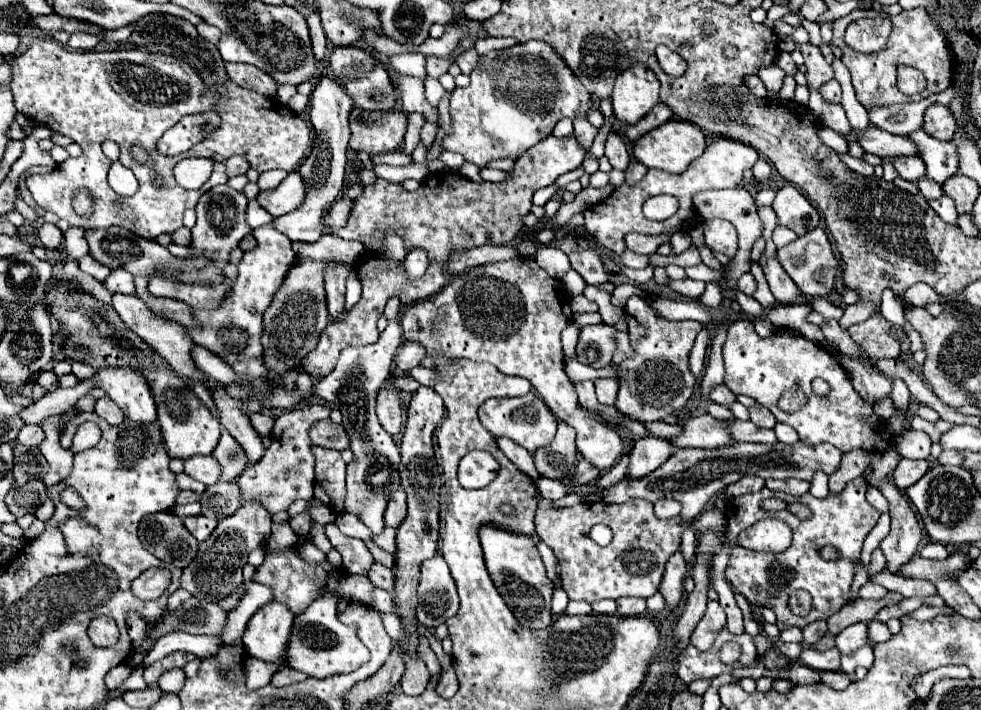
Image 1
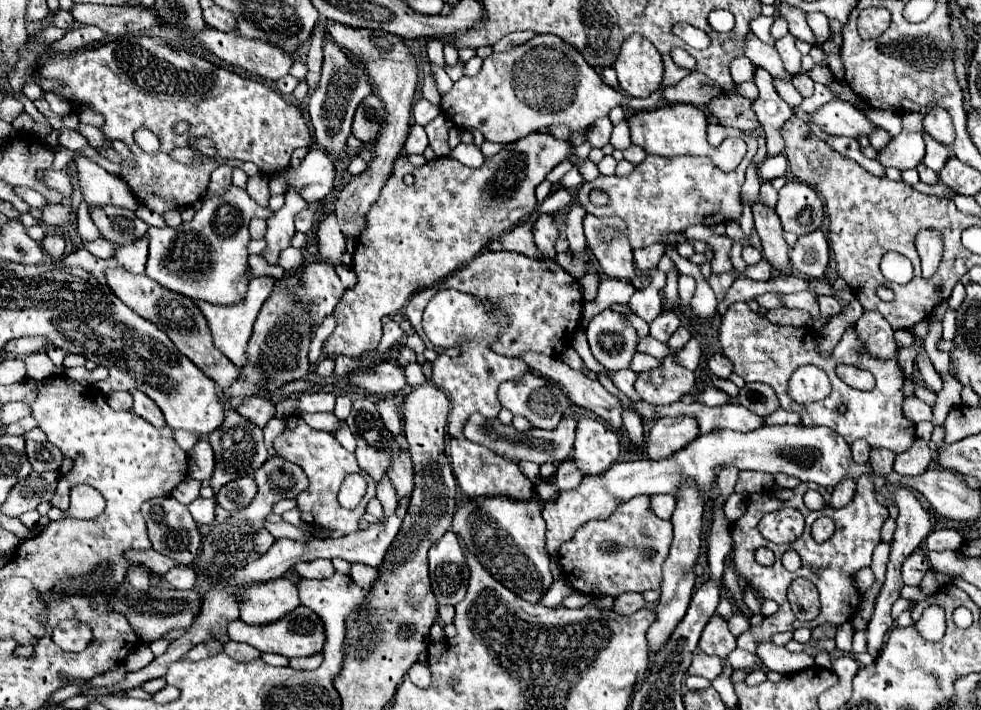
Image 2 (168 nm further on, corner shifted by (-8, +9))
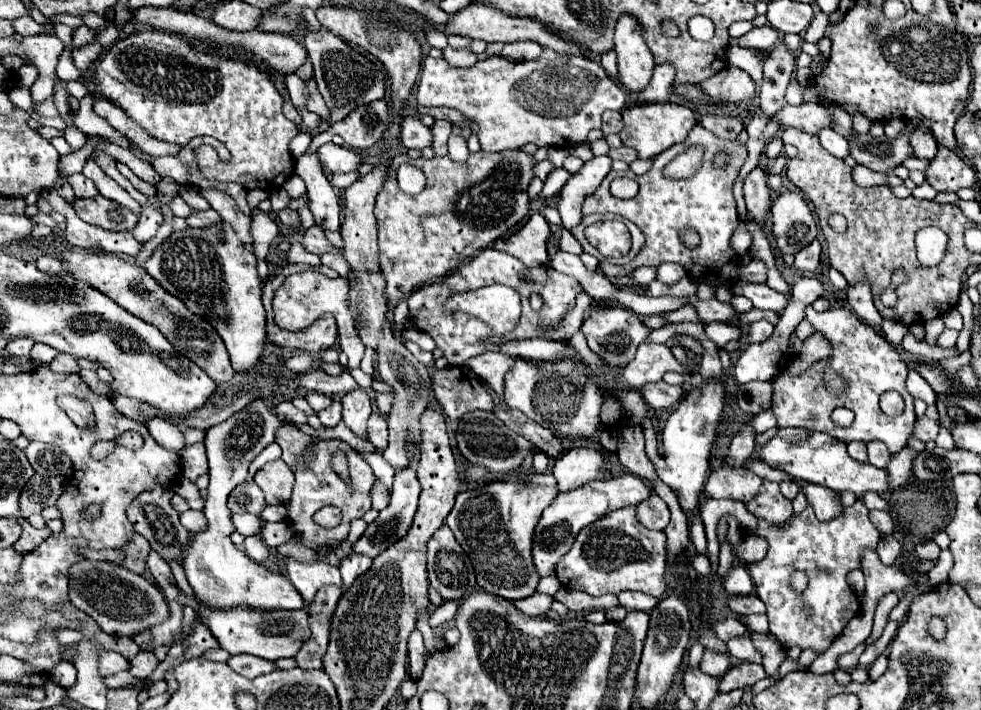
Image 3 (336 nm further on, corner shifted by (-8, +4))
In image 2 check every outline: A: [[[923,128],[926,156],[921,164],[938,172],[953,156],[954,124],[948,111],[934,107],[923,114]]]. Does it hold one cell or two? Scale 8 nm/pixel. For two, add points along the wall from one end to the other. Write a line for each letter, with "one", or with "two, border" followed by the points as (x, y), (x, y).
A: two, border (925, 134), (942, 144), (950, 146)

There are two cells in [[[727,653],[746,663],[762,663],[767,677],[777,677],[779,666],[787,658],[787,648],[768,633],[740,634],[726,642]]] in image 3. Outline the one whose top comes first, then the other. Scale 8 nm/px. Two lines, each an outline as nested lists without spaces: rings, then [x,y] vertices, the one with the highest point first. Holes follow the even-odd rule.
[[[755,633],[750,635],[754,647],[762,653],[762,666],[764,666],[767,677],[777,677],[779,666],[787,658],[787,648],[779,640],[768,633]]]
[[[740,634],[738,636],[734,636],[726,642],[726,647],[728,648],[727,653],[730,653],[732,658],[736,657],[746,663],[762,662],[762,653],[754,647],[754,644],[750,639],[750,635]]]

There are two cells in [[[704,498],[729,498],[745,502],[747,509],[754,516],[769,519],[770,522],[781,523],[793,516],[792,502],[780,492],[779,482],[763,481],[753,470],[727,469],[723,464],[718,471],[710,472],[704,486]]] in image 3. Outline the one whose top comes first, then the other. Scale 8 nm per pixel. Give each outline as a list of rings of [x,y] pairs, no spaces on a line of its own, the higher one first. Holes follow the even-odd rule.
[[[723,464],[718,471],[710,472],[704,486],[704,498],[729,498],[749,503],[761,493],[763,478],[753,470],[727,469]]]
[[[764,481],[761,493],[753,501],[746,503],[746,506],[754,516],[774,523],[784,522],[793,516],[792,502],[780,492],[779,482]]]

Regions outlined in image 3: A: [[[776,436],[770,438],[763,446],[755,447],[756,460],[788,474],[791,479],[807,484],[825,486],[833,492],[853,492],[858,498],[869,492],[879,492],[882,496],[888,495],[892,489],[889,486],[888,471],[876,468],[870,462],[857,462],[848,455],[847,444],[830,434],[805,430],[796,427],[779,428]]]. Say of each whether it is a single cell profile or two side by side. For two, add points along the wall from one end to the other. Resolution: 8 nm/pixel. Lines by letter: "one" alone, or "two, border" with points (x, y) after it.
A: one

